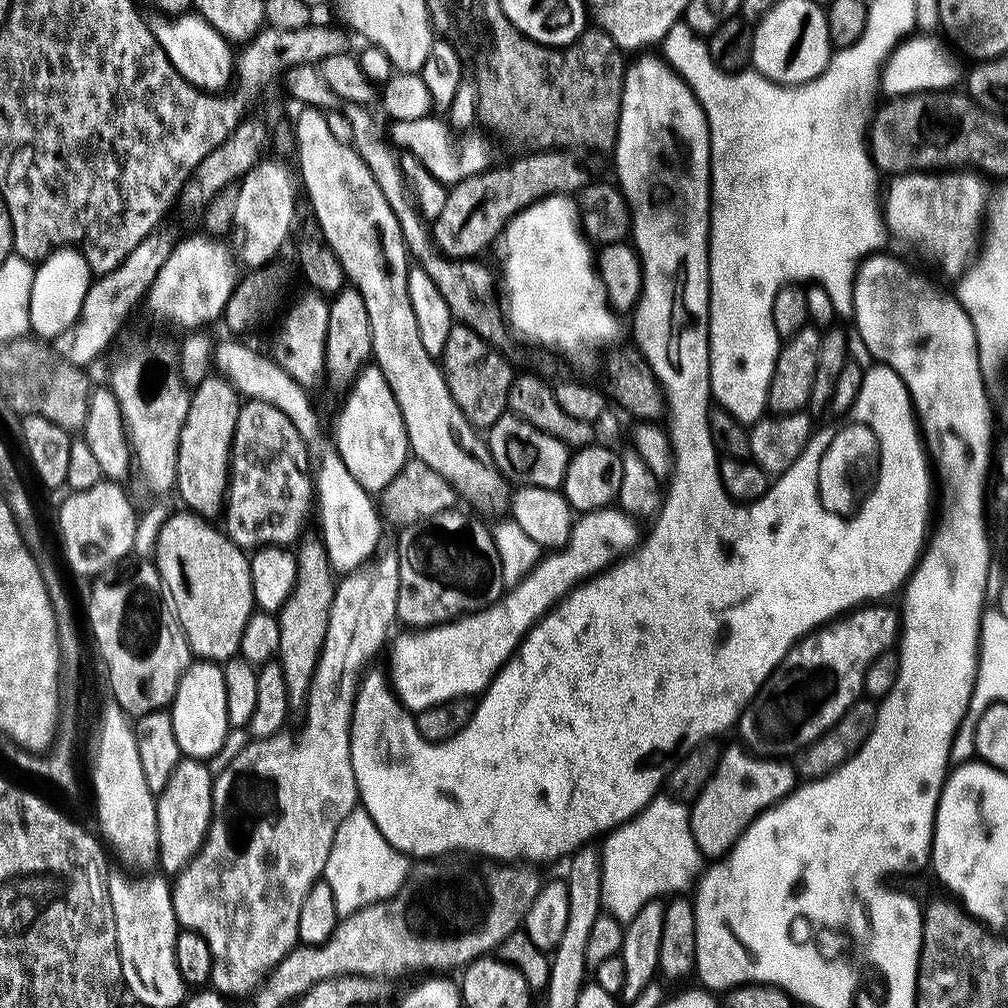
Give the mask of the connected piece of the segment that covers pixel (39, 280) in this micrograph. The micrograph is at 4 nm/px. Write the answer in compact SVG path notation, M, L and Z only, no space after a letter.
M72 246L53 249L37 267L32 274L30 327L34 334L57 337L80 317L85 296L91 288L92 271L83 253Z

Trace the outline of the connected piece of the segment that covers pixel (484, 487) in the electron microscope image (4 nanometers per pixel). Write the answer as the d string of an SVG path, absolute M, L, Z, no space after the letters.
M389 208L388 212L376 212L384 216L378 222L372 222L372 238L360 238L360 250L354 260L339 260L345 279L353 284L362 294L363 304L367 310L367 320L371 330L371 357L375 367L382 370L387 385L398 402L398 410L402 414L402 422L406 426L408 447L415 459L426 462L430 470L442 474L446 482L450 482L461 497L464 496L476 508L484 512L505 511L510 500L510 484L505 480L496 465L492 462L492 455L488 449L485 437L473 428L468 420L458 410L454 398L448 389L441 365L429 355L422 346L418 334L418 326L414 318L413 304L410 302L408 290L408 251L401 232L401 224Z

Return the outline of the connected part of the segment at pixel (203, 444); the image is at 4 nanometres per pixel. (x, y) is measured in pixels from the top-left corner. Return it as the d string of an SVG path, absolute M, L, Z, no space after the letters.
M209 374L200 385L191 389L190 410L186 410L182 432L178 438L178 466L175 491L184 499L183 507L191 510L196 500L225 500L228 494L228 463L232 461L232 439L242 407L242 396L235 385L221 374Z

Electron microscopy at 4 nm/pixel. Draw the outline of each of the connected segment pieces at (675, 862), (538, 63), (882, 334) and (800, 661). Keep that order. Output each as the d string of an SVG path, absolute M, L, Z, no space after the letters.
M653 799L635 819L603 837L600 898L613 920L629 922L645 903L663 897L663 892L680 894L683 888L693 887L692 863L698 849L692 837L689 809L676 800L660 799Z
M503 14L497 15L484 32L489 32L491 26L496 30L496 48L484 44L488 69L481 79L481 113L476 117L479 127L489 128L484 130L493 137L516 139L528 150L567 150L571 147L596 150L607 144L609 147L615 141L616 126L620 122L622 80L618 72L616 76L616 42L607 32L585 31L567 50L557 50L525 36Z
M884 254L865 256L856 270L852 311L861 342L876 356L872 358L889 364L904 379L922 432L994 432L994 404L980 371L975 330L967 312L956 298L920 280L902 261L880 255Z
M861 606L839 618L815 629L792 645L779 666L772 671L768 681L760 687L751 704L740 713L738 729L743 747L747 751L765 758L788 758L799 748L807 749L819 740L848 712L849 708L861 699L864 692L864 679L876 657L883 652L891 652L897 646L896 635L902 627L901 617L892 608L884 606Z

